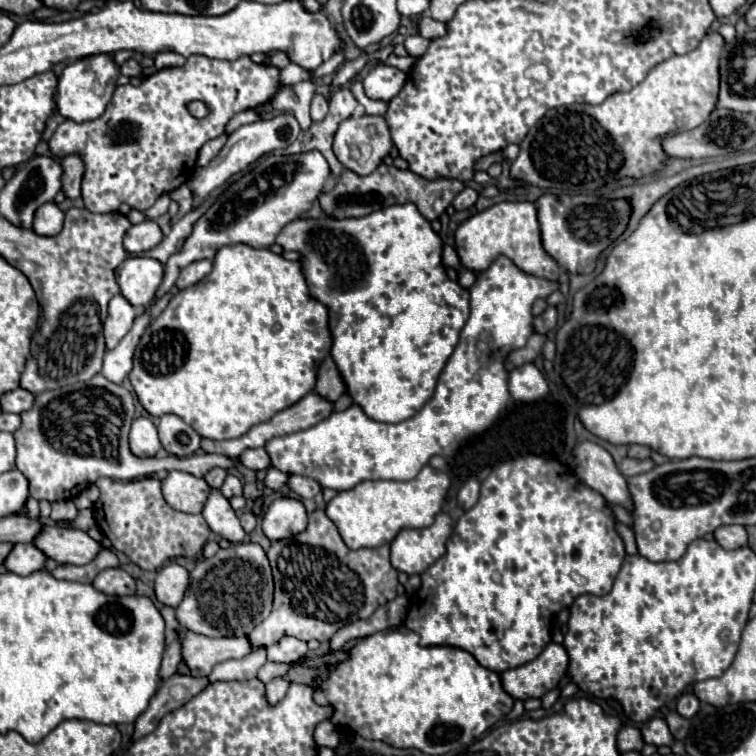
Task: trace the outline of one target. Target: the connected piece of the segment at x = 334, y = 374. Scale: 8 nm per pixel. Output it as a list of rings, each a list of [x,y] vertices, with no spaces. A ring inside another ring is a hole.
[[[326,356],[326,360],[322,362],[318,370],[318,382],[316,382],[314,392],[332,402],[336,402],[346,392],[346,384],[344,380],[340,380],[340,372],[330,356]]]

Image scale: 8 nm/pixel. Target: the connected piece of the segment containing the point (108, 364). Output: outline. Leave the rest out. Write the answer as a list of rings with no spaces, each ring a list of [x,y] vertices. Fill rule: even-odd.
[[[142,310],[134,320],[132,330],[122,338],[122,342],[114,350],[106,352],[104,366],[102,366],[102,376],[104,378],[108,378],[114,384],[122,384],[122,380],[132,370],[134,350],[136,350],[136,346],[140,342],[140,336],[144,334],[148,324],[150,324],[150,314],[148,314],[148,310]]]

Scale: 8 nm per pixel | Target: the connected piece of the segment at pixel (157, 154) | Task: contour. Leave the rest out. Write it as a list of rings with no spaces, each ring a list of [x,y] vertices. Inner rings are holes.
[[[188,56],[184,66],[178,68],[162,68],[154,74],[146,76],[140,86],[116,86],[114,96],[106,108],[106,112],[88,122],[74,122],[64,120],[56,132],[52,134],[48,146],[54,158],[64,158],[68,154],[80,154],[84,158],[84,178],[82,178],[82,200],[86,210],[90,212],[116,212],[122,202],[130,204],[136,210],[146,210],[154,204],[154,200],[162,194],[168,194],[182,186],[196,168],[198,150],[210,138],[216,138],[224,132],[228,120],[242,112],[256,106],[270,102],[280,92],[280,68],[272,64],[256,64],[250,56],[238,60],[214,60],[204,56]],[[190,100],[202,100],[212,106],[212,114],[196,120],[186,110]]]

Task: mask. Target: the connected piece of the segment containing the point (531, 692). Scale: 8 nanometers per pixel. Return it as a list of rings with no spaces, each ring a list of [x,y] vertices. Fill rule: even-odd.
[[[550,642],[538,658],[518,668],[510,668],[500,674],[504,690],[518,700],[542,698],[546,692],[558,686],[568,670],[568,652],[562,644]]]

